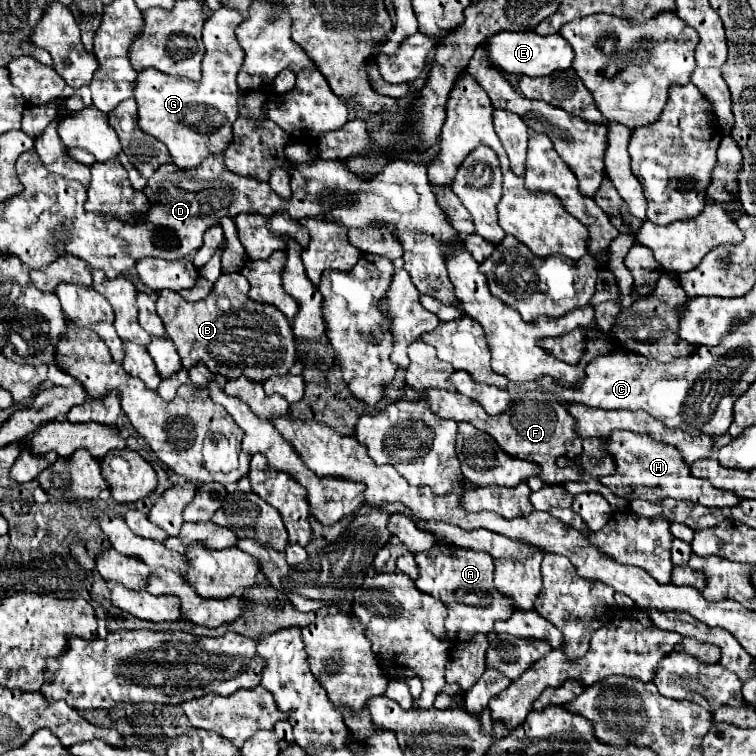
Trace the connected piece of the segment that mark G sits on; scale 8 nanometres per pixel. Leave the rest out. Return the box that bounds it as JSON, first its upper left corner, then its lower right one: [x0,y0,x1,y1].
[132,6,244,168]

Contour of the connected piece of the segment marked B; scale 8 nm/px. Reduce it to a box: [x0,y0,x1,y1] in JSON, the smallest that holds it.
[156,272,252,376]

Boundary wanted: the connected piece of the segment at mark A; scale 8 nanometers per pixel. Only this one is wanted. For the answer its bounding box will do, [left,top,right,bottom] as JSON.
[416,546,514,646]

